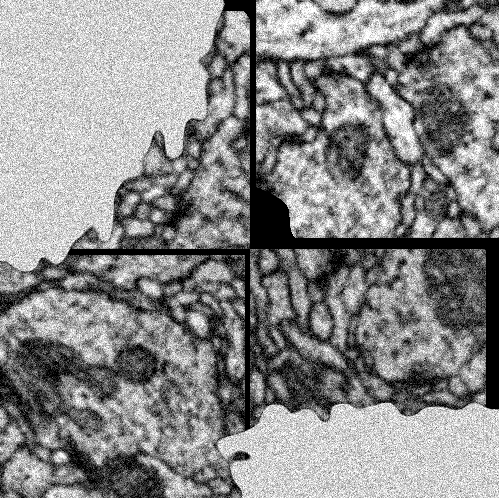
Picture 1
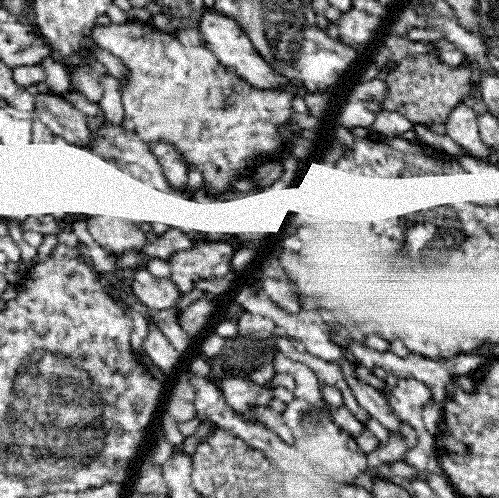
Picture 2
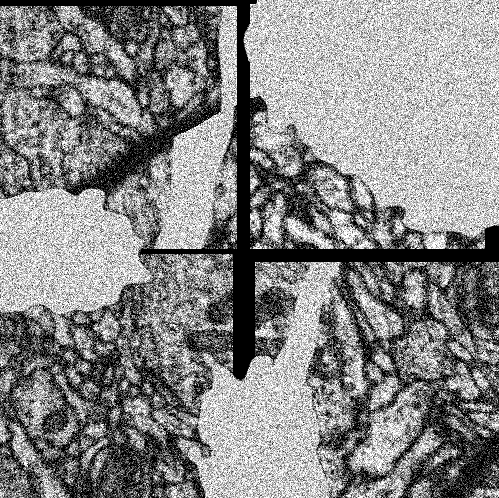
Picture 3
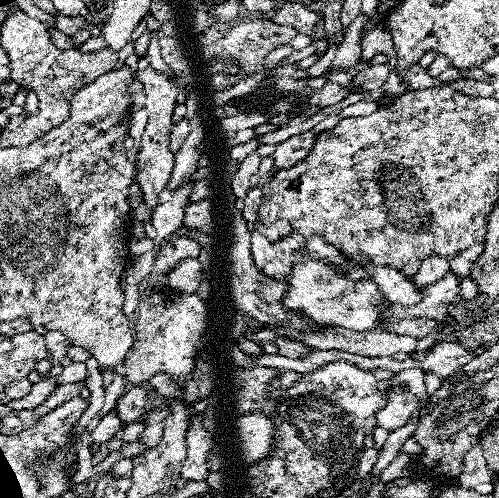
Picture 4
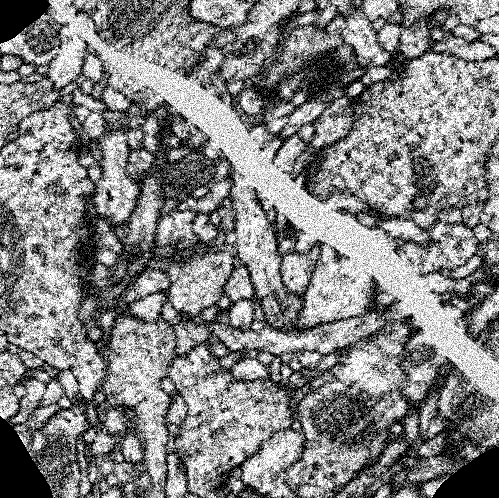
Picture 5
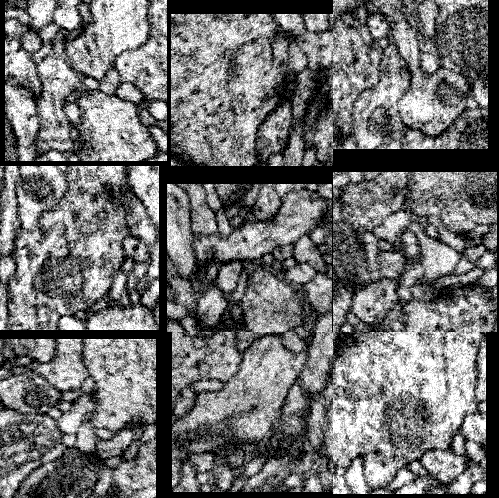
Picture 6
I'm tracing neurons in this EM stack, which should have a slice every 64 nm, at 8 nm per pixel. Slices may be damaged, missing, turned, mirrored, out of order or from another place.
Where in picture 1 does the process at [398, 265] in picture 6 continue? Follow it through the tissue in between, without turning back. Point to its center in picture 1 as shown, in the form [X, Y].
[128, 207]

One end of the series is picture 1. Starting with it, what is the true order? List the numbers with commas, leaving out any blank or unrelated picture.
1, 2, 3, 4, 5, 6

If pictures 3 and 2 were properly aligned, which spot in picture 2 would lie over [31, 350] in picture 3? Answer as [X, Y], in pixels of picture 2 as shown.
[390, 488]

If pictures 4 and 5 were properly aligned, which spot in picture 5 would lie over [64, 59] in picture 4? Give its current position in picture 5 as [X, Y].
[10, 89]

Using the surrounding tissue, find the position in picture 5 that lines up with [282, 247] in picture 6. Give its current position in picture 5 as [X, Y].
[231, 215]

